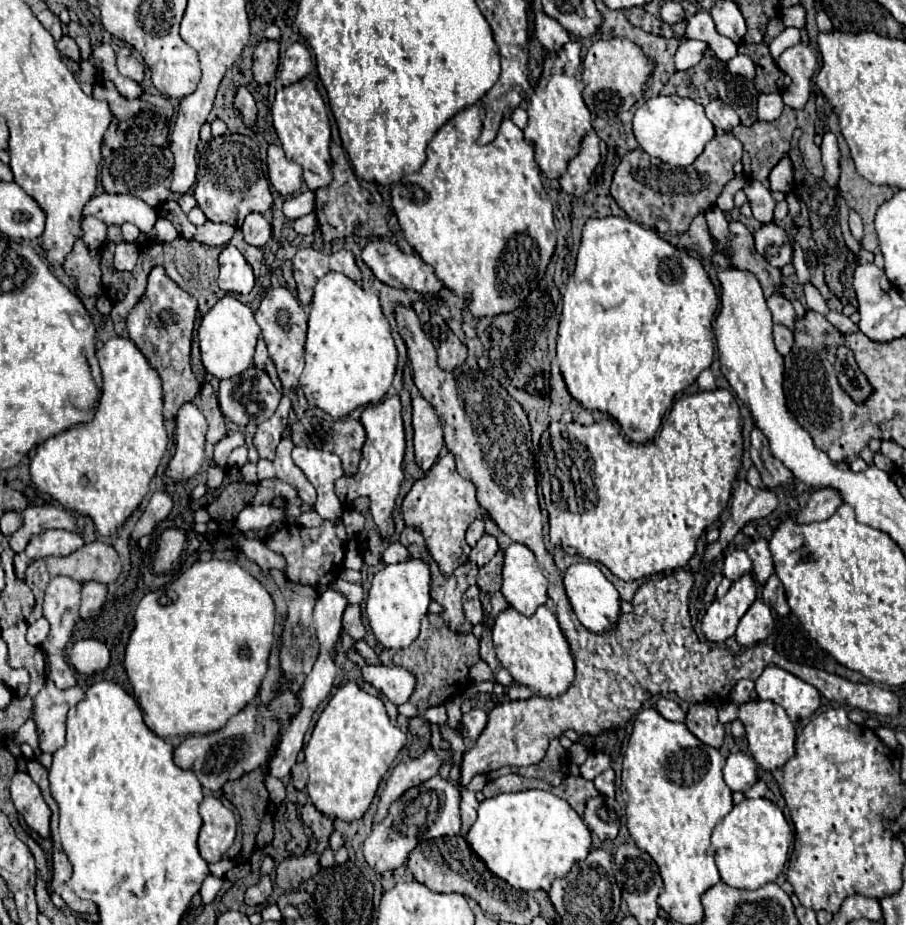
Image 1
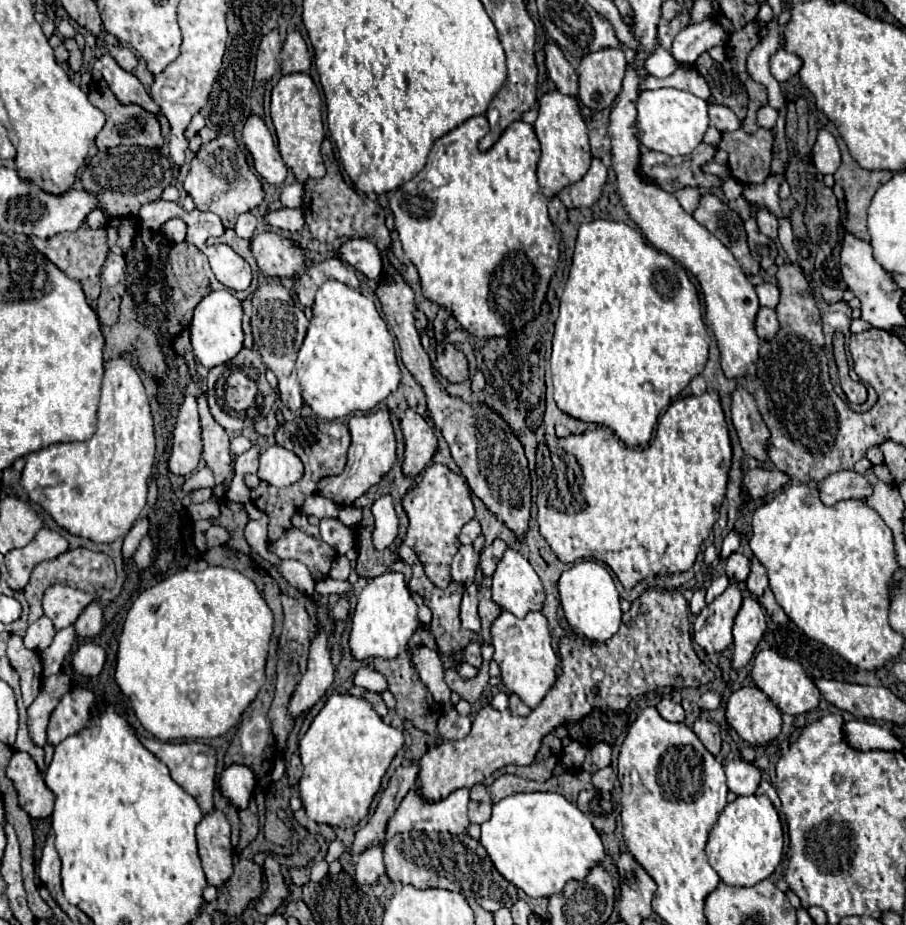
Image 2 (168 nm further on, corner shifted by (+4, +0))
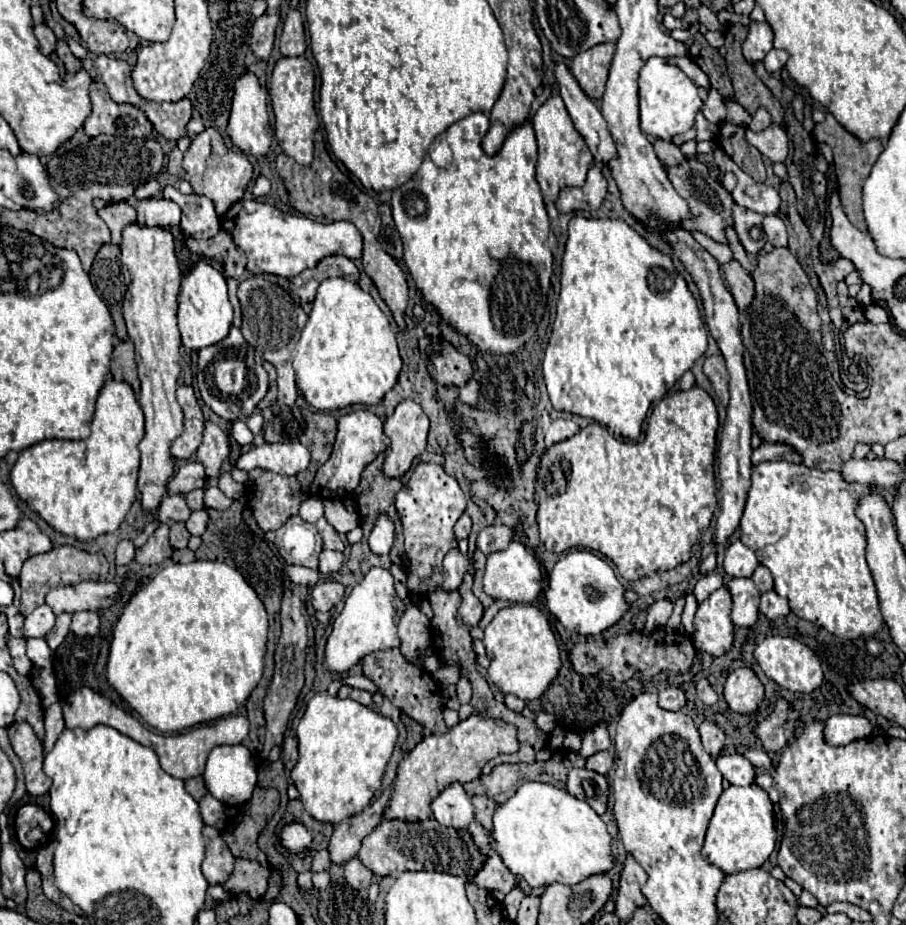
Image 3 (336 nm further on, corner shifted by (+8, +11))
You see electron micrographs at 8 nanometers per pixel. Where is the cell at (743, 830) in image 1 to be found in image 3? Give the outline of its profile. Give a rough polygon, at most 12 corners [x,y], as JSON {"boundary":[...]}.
{"boundary":[[755,783],[717,801],[703,857],[729,875],[761,867],[777,833]]}

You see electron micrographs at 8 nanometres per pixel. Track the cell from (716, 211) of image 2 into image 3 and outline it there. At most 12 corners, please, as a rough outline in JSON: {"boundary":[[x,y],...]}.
{"boundary":[[697,159],[669,169],[697,229],[727,245],[731,193]]}

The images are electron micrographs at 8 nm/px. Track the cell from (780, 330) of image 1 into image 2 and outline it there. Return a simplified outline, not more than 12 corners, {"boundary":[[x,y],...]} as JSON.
{"boundary":[[761,306],[755,316],[755,332],[771,340],[779,330],[777,316],[771,308]]}

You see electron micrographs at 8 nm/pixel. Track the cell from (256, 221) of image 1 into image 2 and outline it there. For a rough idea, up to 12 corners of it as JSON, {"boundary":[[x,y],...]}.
{"boundary":[[251,212],[237,218],[235,232],[251,240],[257,230],[257,218]]}

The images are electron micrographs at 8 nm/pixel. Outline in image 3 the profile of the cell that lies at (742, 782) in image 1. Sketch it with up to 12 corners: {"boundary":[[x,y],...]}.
{"boundary":[[739,753],[717,767],[731,785],[751,785],[755,767]]}

